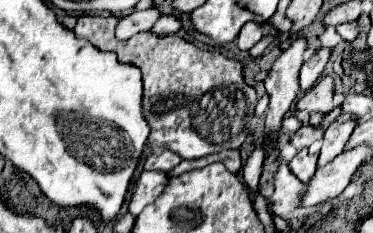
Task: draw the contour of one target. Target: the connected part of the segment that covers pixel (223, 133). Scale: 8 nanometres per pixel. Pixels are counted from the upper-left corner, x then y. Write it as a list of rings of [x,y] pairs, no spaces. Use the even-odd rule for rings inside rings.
[[[80,16],[74,28],[76,36],[90,40],[94,46],[102,50],[110,50],[118,54],[118,60],[132,62],[142,70],[144,80],[144,112],[146,120],[150,120],[150,140],[148,146],[164,148],[178,152],[182,158],[202,158],[226,148],[240,148],[244,140],[250,136],[250,122],[254,120],[254,108],[258,104],[256,90],[244,80],[244,66],[238,60],[230,60],[220,52],[210,52],[194,46],[192,42],[180,36],[158,36],[152,32],[138,32],[128,40],[116,38],[118,16]]]

